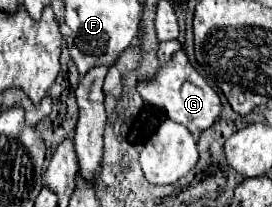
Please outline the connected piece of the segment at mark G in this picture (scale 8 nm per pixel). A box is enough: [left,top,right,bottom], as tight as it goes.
[137,51,221,135]

